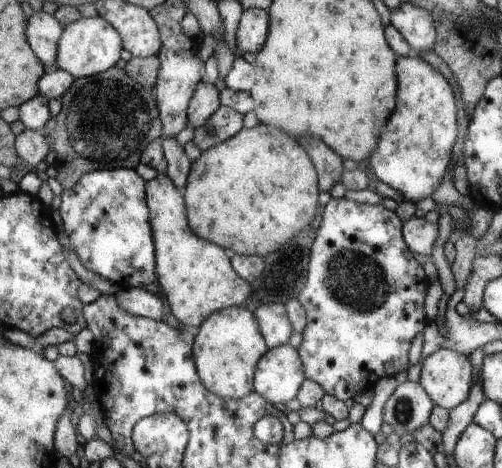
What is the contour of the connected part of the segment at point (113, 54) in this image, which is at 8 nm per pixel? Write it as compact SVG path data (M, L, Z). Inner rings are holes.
M81 17L79 20L64 27L64 34L58 43L58 58L56 65L59 69L66 70L76 79L93 77L105 73L115 67L121 58L121 38L119 33L108 20L97 17Z

